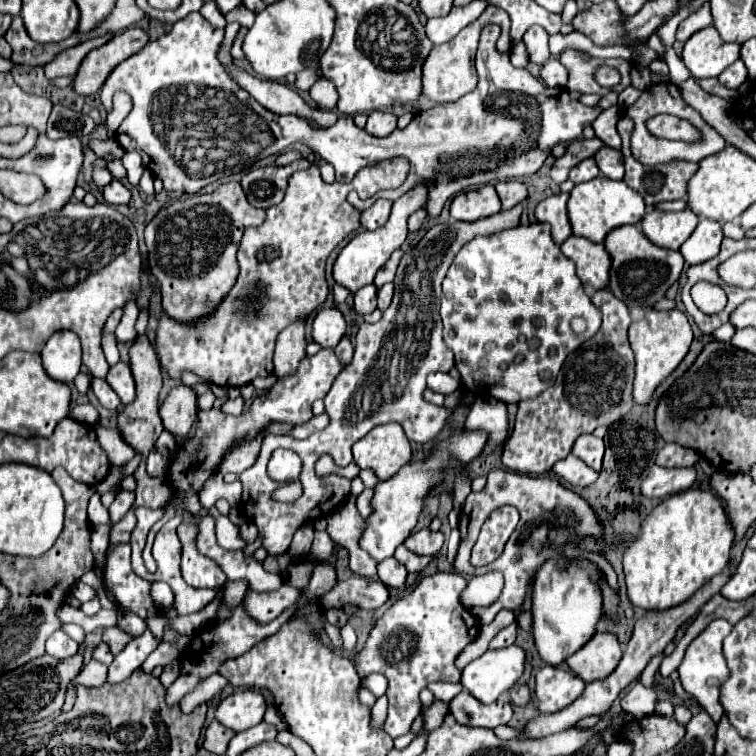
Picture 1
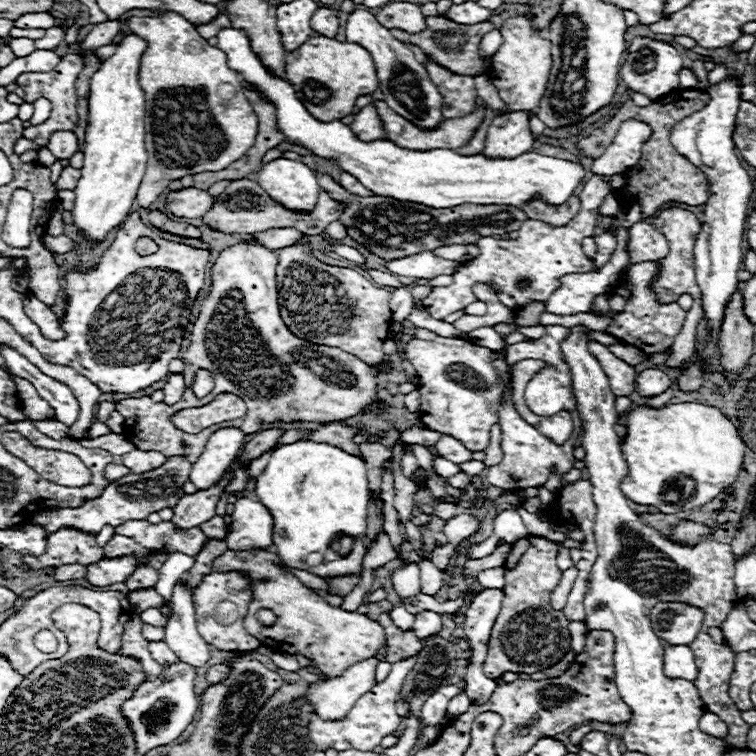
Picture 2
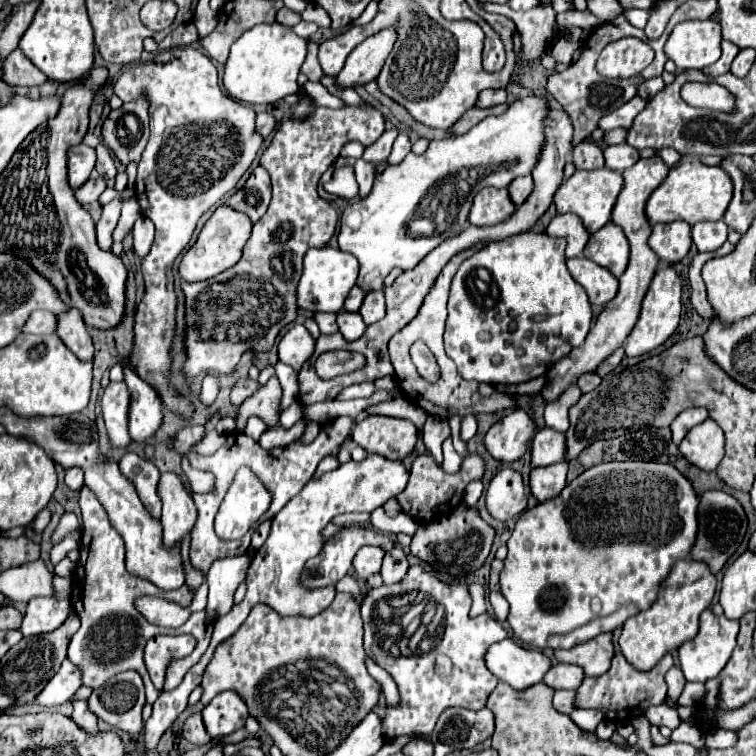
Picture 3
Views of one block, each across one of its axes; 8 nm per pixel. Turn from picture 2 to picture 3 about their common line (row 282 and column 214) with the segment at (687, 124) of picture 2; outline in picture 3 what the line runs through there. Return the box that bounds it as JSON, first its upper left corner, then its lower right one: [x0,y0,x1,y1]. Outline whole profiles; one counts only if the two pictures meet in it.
[204,690,248,738]

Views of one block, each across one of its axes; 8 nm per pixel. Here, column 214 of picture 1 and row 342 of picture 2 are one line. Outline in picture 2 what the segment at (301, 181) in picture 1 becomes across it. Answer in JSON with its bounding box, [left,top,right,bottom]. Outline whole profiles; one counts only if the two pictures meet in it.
[276,240,392,366]

